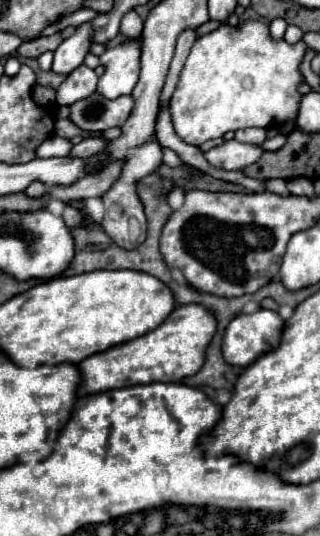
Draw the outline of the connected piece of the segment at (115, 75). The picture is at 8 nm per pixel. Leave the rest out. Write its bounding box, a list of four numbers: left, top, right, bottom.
[97,40,141,100]

